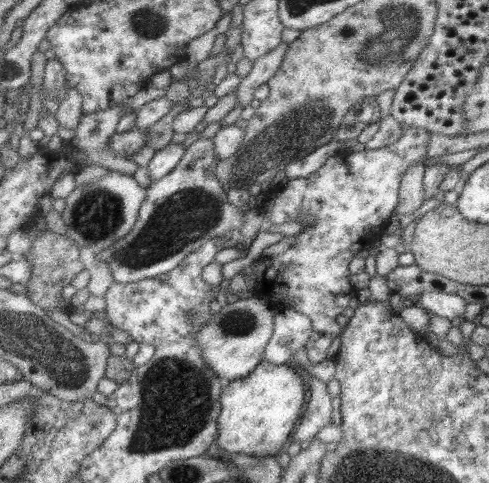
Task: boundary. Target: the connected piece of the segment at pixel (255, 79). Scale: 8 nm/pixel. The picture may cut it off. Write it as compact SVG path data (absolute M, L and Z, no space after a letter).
M281 41L273 50L269 50L267 54L253 60L251 70L241 78L241 82L235 88L236 106L249 105L249 102L254 98L255 88L265 84L277 72L287 47L289 47L289 42Z

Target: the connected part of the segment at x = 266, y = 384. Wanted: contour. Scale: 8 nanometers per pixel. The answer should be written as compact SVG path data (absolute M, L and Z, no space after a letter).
M261 360L245 378L224 383L217 417L217 436L214 440L217 448L223 452L249 457L277 456L283 444L287 442L291 430L294 430L295 421L299 418L299 410L305 404L303 387L298 374L287 363L275 366L275 364L269 364L267 360Z

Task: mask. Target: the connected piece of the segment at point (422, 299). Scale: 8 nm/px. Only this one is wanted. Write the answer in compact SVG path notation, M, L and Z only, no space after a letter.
M444 290L423 292L418 297L417 306L425 312L437 315L441 318L453 320L457 316L463 316L466 300L457 294L447 294Z

